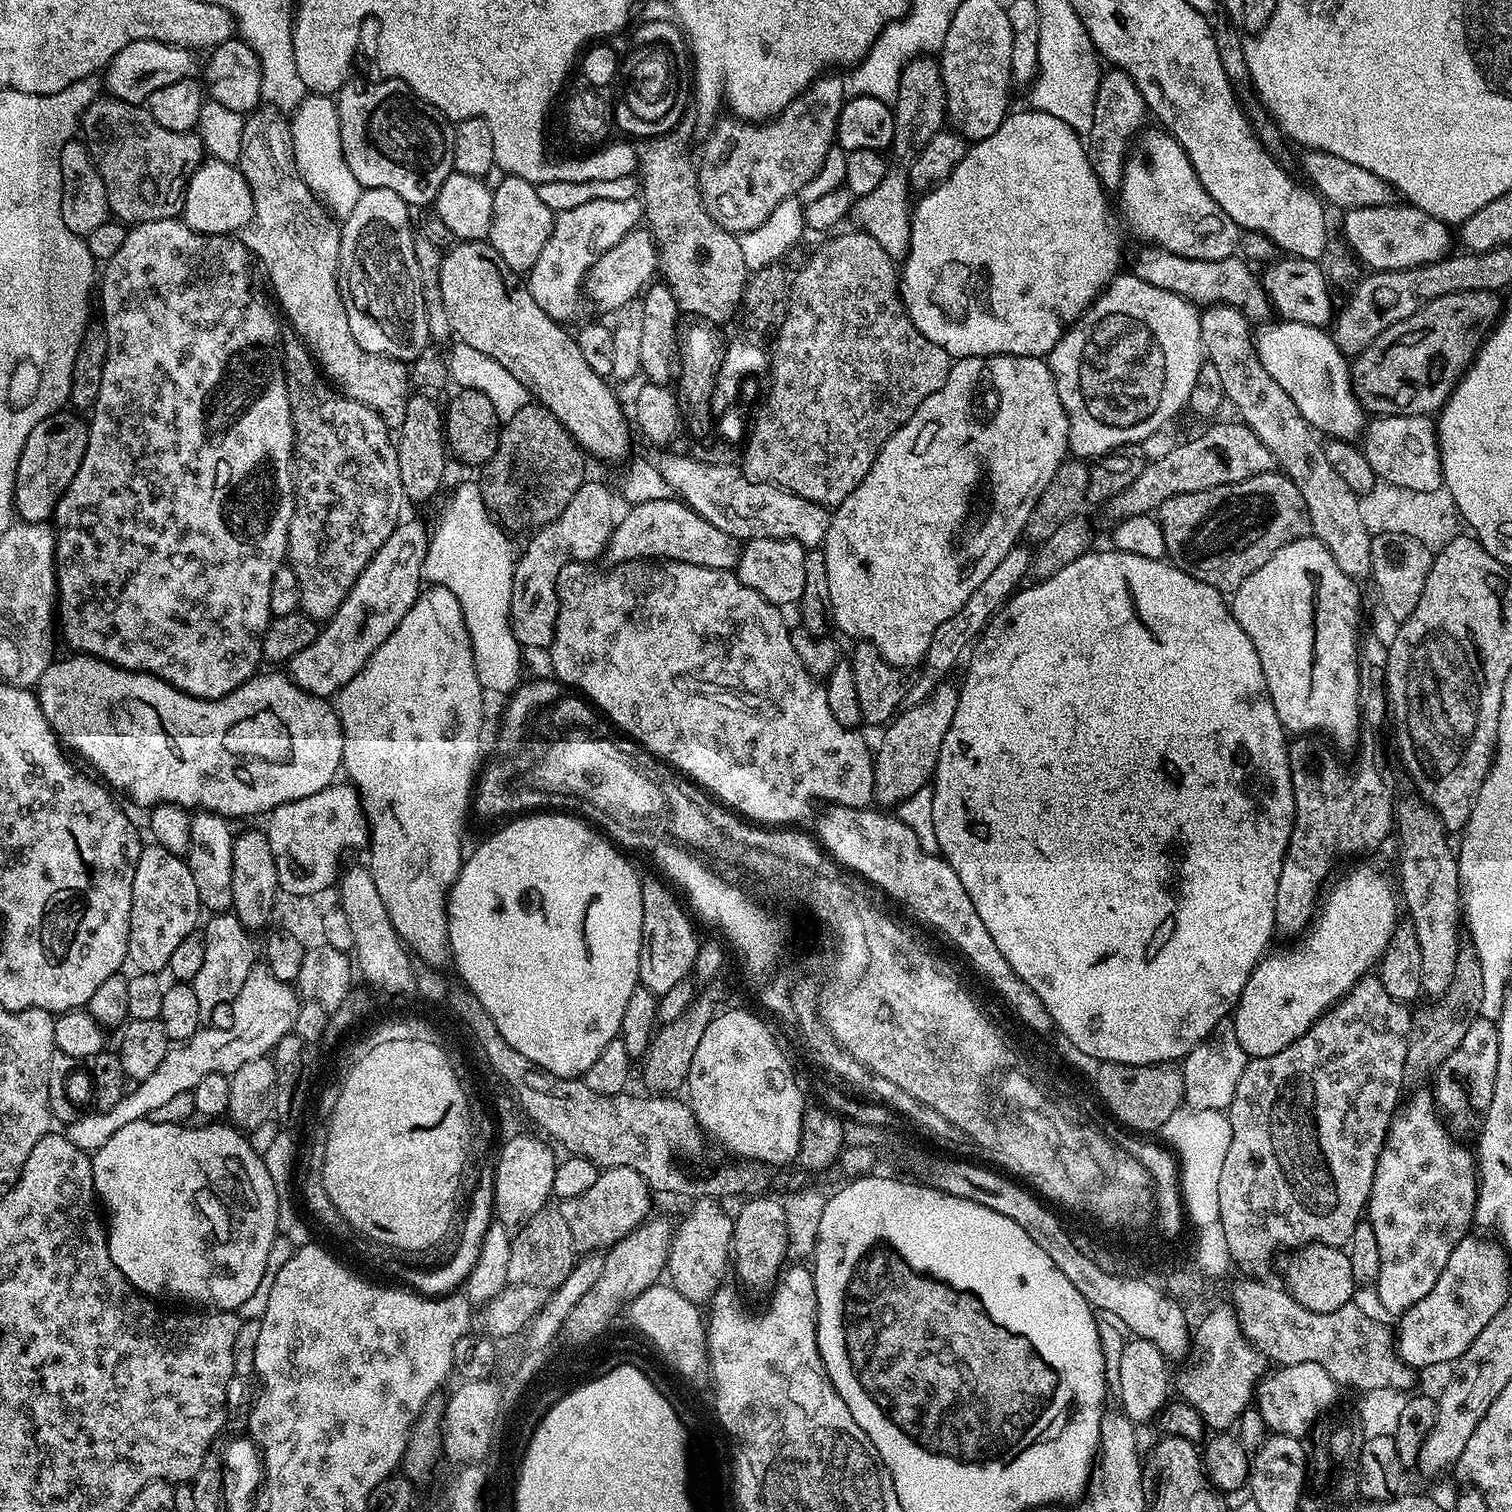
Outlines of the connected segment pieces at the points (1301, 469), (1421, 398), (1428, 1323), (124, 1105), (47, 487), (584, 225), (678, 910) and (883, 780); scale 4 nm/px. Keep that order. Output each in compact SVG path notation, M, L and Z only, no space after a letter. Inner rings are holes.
M1215 303L1200 312L1200 343L1207 359L1218 370L1221 379L1220 389L1227 403L1232 403L1240 411L1239 419L1247 424L1248 428L1254 430L1258 438L1262 438L1266 448L1274 454L1279 471L1289 476L1294 486L1298 486L1308 507L1311 535L1322 541L1330 550L1330 554L1334 554L1334 562L1348 576L1357 582L1363 581L1363 576L1368 578L1372 575L1372 563L1370 562L1372 536L1365 531L1363 526L1359 510L1361 497L1353 492L1350 486L1342 480L1341 475L1330 466L1329 459L1324 453L1321 437L1317 435L1312 425L1306 422L1306 418L1302 418L1298 406L1294 406L1294 398L1290 398L1290 394L1286 394L1286 390L1282 390L1282 386L1278 386L1278 382L1270 378L1266 366L1262 366L1256 353L1253 331L1249 331L1248 327L1250 327L1250 321L1247 316L1239 308L1233 308L1229 304Z
M1454 292L1452 294L1442 294L1442 298L1434 298L1430 302L1423 304L1417 312L1410 314L1410 318L1402 318L1398 322L1394 322L1386 330L1379 332L1369 344L1361 347L1359 356L1355 357L1350 364L1352 370L1352 390L1356 393L1356 397L1360 399L1361 405L1369 413L1376 412L1372 414L1384 414L1389 410L1401 416L1428 416L1429 414L1439 413L1445 401L1448 400L1448 395L1452 393L1460 377L1468 369L1468 365L1475 360L1477 352L1480 351L1482 341L1487 337L1490 329L1496 322L1502 310L1502 300L1499 300L1500 298L1494 292Z
M1475 1234L1462 1237L1450 1258L1446 1258L1446 1266L1442 1274L1438 1274L1434 1290L1399 1317L1396 1353L1413 1370L1432 1368L1435 1364L1451 1365L1467 1350L1470 1342L1486 1330L1486 1322L1490 1322L1490 1318L1494 1318L1494 1314L1498 1314L1510 1299L1508 1256L1503 1252L1505 1249L1493 1240L1483 1240Z
M264 970L253 971L230 1005L232 1025L229 1028L204 1026L179 1046L169 1047L158 1070L154 1070L150 1078L140 1081L134 1094L123 1096L109 1113L93 1111L92 1116L74 1121L66 1129L68 1139L83 1152L94 1154L103 1144L110 1142L110 1138L114 1138L122 1126L151 1117L152 1112L168 1099L174 1098L174 1094L191 1092L198 1086L198 1082L202 1082L202 1078L206 1078L206 1074L231 1074L254 1058L267 1057L279 1040L295 1029L300 1006L297 989L291 983L274 978Z
M61 410L54 416L47 416L26 438L22 454L16 467L16 490L13 496L14 512L21 521L42 524L53 519L58 502L66 494L88 445L88 424L79 415L67 416ZM80 419L80 420L79 420Z
M639 199L626 201L592 200L585 205L566 210L555 217L552 233L538 254L538 262L526 273L526 286L553 320L568 322L576 312L576 299L580 292L576 287L583 285L588 269L599 256L606 254L610 246L618 246L626 234L637 231L642 220L642 205Z
M645 879L640 886L644 945L640 947L639 983L657 998L674 990L674 986L678 986L689 977L702 943L702 937L696 933L697 921L693 913L681 897L681 901L676 897L677 889L671 883L660 880Z
M951 682L933 689L932 693L918 705L905 707L883 729L884 741L874 752L874 800L877 805L898 806L914 790L925 787L935 777L938 758L942 750L942 738L954 722L954 710L958 710L959 687Z

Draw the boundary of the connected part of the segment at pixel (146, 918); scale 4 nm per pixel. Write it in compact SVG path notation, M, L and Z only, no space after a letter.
M155 842L149 845L149 848L148 845L141 847L138 866L134 870L128 960L136 972L160 974L167 969L170 954L174 954L174 950L182 943L182 938L197 931L201 923L202 905L187 859L170 854L170 850Z

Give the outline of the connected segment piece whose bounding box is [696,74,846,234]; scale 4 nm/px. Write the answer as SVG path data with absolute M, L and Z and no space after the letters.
M824 74L820 79L813 82L806 91L799 96L796 100L791 100L784 109L780 112L780 115L763 122L749 122L747 120L741 120L739 118L727 118L712 133L708 136L708 141L704 144L704 157L698 160L697 182L699 184L701 202L704 204L704 209L707 212L707 217L712 219L717 226L724 228L726 231L743 234L754 230L766 222L766 218L770 218L770 214L774 214L775 207L778 206L778 202L782 202L786 198L796 196L812 178L820 170L822 170L823 163L826 160L826 154L830 152L832 145L836 144L836 123L840 117L841 110L844 109L845 102L844 94L844 76L840 74Z

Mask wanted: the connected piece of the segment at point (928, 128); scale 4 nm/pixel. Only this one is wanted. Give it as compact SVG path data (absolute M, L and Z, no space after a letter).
M921 54L912 60L911 63L904 65L904 73L898 86L898 94L892 108L894 114L894 138L892 139L891 155L894 154L903 162L910 162L934 138L934 134L941 131L946 124L946 113L944 111L944 83L940 77L940 65L931 55Z

